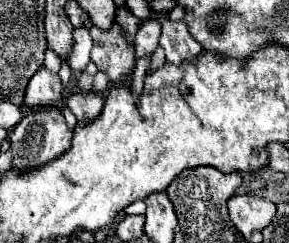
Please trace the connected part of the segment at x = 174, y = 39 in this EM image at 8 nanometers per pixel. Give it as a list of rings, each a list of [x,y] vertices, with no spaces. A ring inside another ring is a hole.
[[[162,20],[160,46],[166,52],[166,60],[172,64],[180,64],[182,60],[190,60],[200,54],[202,46],[190,36],[184,20]]]

